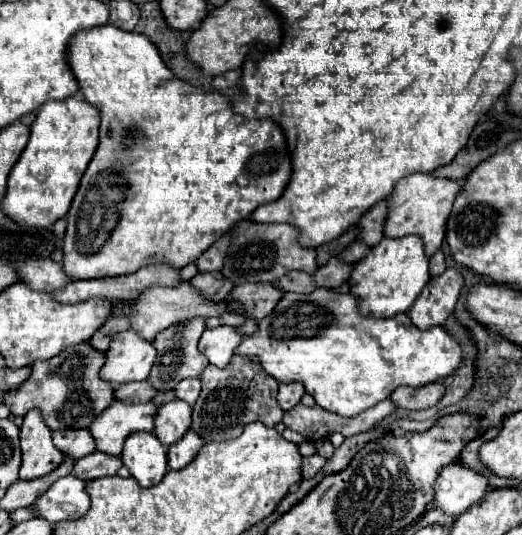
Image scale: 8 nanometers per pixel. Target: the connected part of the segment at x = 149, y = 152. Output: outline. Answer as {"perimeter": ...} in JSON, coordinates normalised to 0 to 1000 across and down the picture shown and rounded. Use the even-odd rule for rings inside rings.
{"perimeter":[[[188,49],[184,56],[157,56],[134,75],[134,101],[130,101],[134,123],[142,131],[142,142],[149,150],[153,172],[161,176],[161,187],[172,191],[192,206],[195,232],[192,232],[192,269],[188,280],[169,307],[169,318],[157,329],[153,351],[142,366],[138,389],[130,396],[130,426],[123,441],[123,486],[119,497],[130,516],[146,523],[172,523],[172,520],[207,520],[207,516],[238,516],[253,512],[272,497],[299,493],[299,490],[318,490],[330,493],[333,501],[352,501],[356,493],[379,486],[387,471],[395,471],[418,445],[425,445],[444,422],[456,415],[479,407],[479,400],[513,378],[525,378],[540,366],[548,355],[548,344],[556,340],[559,329],[559,288],[548,265],[544,243],[521,224],[521,221],[498,221],[490,232],[483,224],[471,224],[456,213],[444,209],[444,198],[429,176],[418,168],[387,168],[379,161],[364,161],[364,153],[349,153],[349,146],[333,146],[326,131],[314,123],[310,105],[303,101],[303,90],[295,79],[287,79],[280,67],[264,60],[241,60],[226,56],[222,49]],[[467,329],[475,344],[460,348],[452,336]]]}

